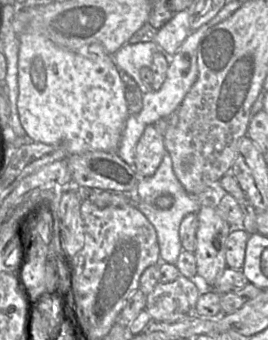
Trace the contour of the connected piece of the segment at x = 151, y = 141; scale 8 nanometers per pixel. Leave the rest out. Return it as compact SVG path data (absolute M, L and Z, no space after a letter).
M154 124L148 125L136 147L135 173L148 177L154 175L166 152L164 136Z

